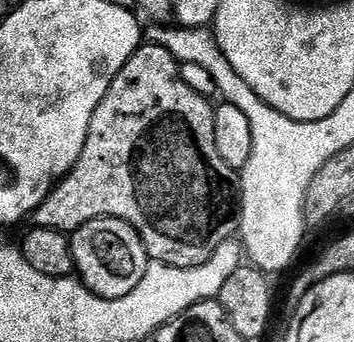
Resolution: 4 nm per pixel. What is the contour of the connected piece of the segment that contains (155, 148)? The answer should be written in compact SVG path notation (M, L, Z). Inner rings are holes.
M161 44L140 45L134 56L125 64L125 68L121 68L121 72L117 72L113 84L109 84L109 92L105 92L105 100L101 100L101 104L97 104L97 112L93 112L93 120L89 124L89 136L85 140L85 148L81 152L77 164L73 164L73 168L57 183L50 196L35 209L34 225L74 232L98 218L116 218L122 222L128 222L136 230L147 250L150 261L179 269L189 269L205 264L225 240L236 236L242 208L241 174L240 171L229 168L229 164L225 164L225 160L221 160L221 155L217 152L217 139L213 136L215 112L212 103L197 92L193 92L193 88L189 88L189 84L185 84L181 80L180 65L181 63Z

